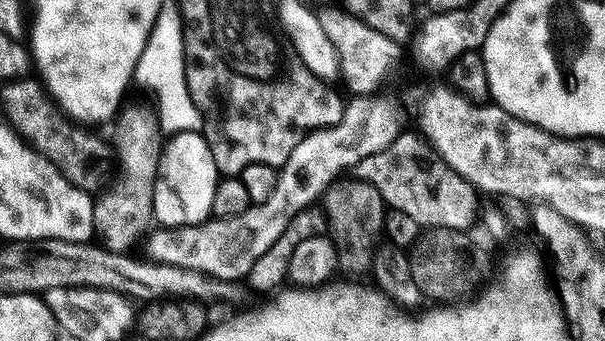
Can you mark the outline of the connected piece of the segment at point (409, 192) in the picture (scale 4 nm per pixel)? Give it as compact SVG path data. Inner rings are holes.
M407 133L398 134L392 141L392 145L388 145L388 149L380 149L378 153L372 153L368 157L360 160L356 166L357 178L364 180L365 183L371 183L380 193L382 202L386 204L387 208L406 213L412 217L413 221L418 223L419 228L469 228L468 225L473 221L474 214L476 214L475 219L479 214L477 199L479 196L476 194L475 187L468 181L464 181L464 177L460 177L460 173L452 170L449 165L430 148L429 143L422 138L421 134L406 134Z

